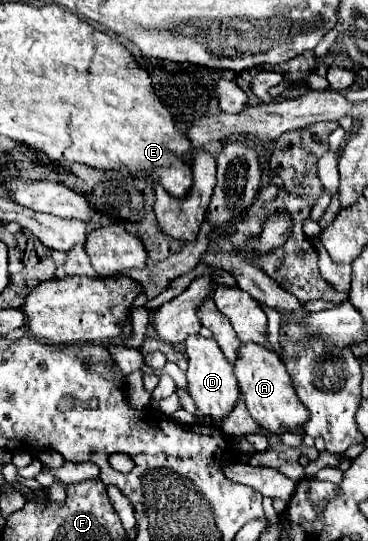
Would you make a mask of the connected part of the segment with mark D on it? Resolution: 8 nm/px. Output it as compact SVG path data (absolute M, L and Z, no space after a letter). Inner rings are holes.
M192 335L186 339L186 355L188 355L188 391L194 399L194 405L198 411L202 411L208 417L226 417L240 397L238 383L234 377L232 365L226 361L222 349L214 339L204 339L202 335Z

